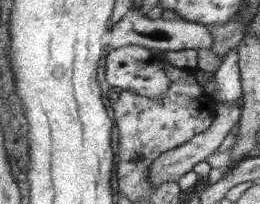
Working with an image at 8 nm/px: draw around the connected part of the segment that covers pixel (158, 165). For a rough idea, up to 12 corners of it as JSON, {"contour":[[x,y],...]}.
{"contour":[[243,105],[215,106],[215,121],[190,142],[159,156],[149,182],[178,182],[218,151]]}

